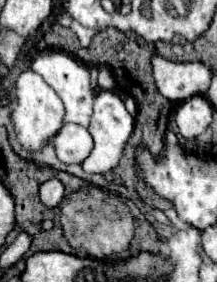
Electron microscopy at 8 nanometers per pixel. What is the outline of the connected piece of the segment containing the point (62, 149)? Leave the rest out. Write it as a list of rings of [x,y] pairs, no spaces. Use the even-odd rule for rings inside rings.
[[[64,123],[62,131],[54,137],[56,155],[66,165],[82,165],[82,161],[90,155],[92,147],[94,141],[88,129],[74,123]]]

